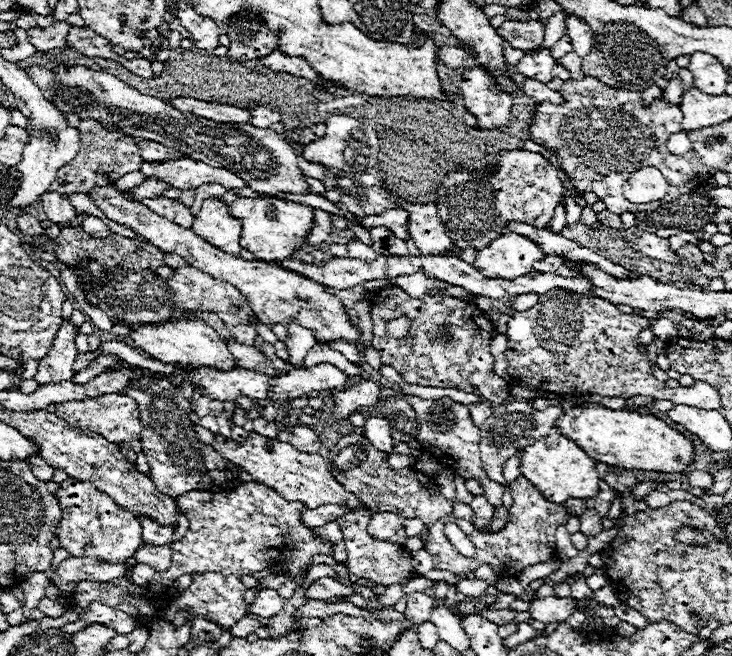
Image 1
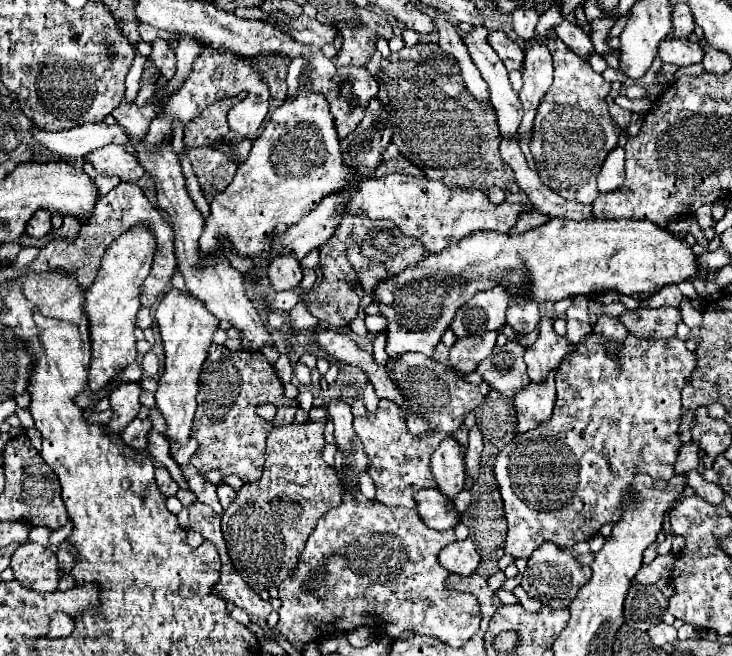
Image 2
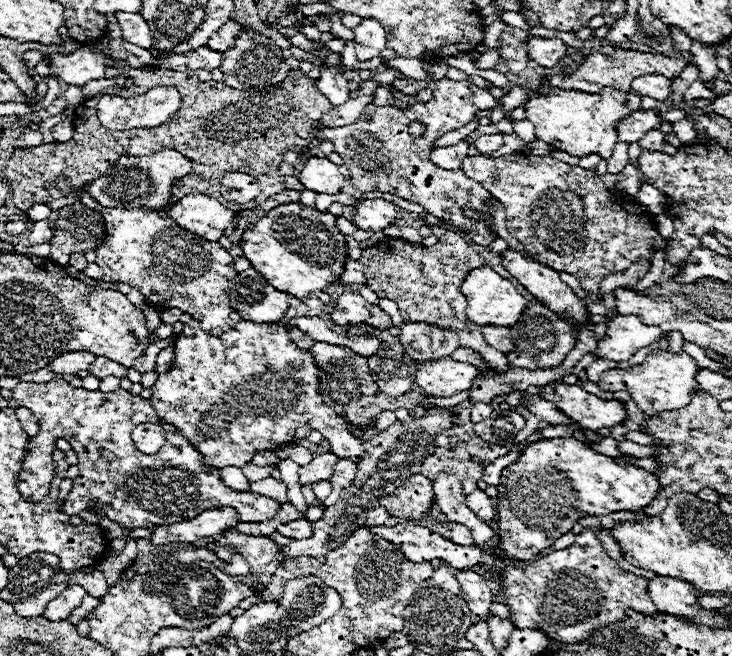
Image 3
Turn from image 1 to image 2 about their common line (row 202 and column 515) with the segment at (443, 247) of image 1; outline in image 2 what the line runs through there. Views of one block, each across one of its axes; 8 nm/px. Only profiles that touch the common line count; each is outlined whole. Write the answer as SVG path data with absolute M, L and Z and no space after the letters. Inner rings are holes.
M554 374L548 376L544 384L528 384L528 388L520 390L514 398L514 410L516 410L516 432L528 432L534 430L538 424L546 422L552 416L556 398L554 388Z

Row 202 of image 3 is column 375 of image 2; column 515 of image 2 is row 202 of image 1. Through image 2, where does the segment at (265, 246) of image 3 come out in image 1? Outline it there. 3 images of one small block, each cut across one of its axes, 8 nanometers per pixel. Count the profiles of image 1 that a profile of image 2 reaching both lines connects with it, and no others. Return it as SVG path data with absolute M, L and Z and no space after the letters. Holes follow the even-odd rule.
M238 198L229 207L230 214L242 220L240 246L250 250L256 260L282 262L304 246L308 230L314 226L314 214L310 206L302 206L290 200L278 198Z

